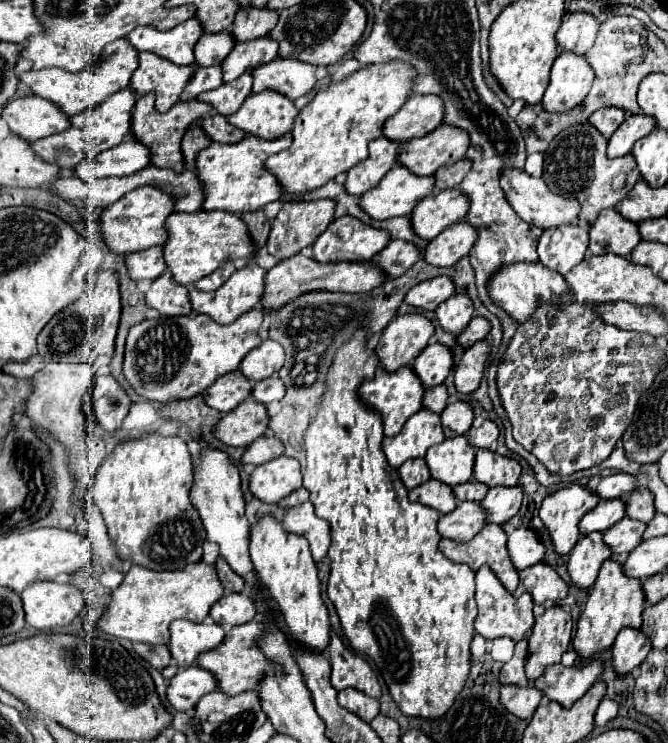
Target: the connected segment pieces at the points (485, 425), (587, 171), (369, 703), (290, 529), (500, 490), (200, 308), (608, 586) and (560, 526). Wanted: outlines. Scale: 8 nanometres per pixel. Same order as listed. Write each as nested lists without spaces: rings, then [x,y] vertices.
[[[481,421],[479,425],[471,427],[465,433],[467,443],[471,443],[475,449],[487,449],[497,437],[499,437],[499,429],[493,421]]]
[[[583,123],[583,125],[573,125],[565,129],[561,135],[557,135],[545,153],[543,181],[553,193],[577,199],[581,205],[579,219],[587,223],[593,223],[599,211],[615,207],[641,179],[633,155],[607,159],[605,151],[607,151],[607,139],[603,139],[603,135],[595,131],[595,127]]]
[[[355,689],[339,691],[339,705],[343,709],[355,713],[357,717],[361,717],[367,723],[371,723],[379,715],[379,701],[363,695],[361,691],[355,691]]]
[[[301,503],[297,507],[287,509],[285,519],[283,519],[283,529],[287,533],[295,533],[301,535],[309,541],[311,547],[311,555],[315,559],[315,563],[323,561],[327,557],[327,549],[329,549],[329,523],[325,523],[323,519],[319,519],[313,511],[313,505]]]
[[[493,487],[487,491],[487,497],[481,501],[481,507],[487,511],[487,523],[503,525],[513,515],[517,515],[523,499],[523,489],[517,487]]]
[[[251,261],[251,263],[245,263],[243,267],[239,267],[235,271],[235,275],[231,275],[231,279],[227,279],[227,283],[223,283],[223,287],[219,287],[217,291],[205,293],[205,291],[199,291],[199,289],[195,289],[191,285],[189,287],[189,299],[191,299],[193,311],[195,313],[201,313],[201,315],[207,315],[207,317],[211,317],[213,321],[217,321],[221,325],[233,323],[239,315],[251,311],[259,303],[259,299],[263,295],[265,273],[267,273],[265,269],[261,269],[255,261]]]
[[[607,559],[603,563],[601,571],[599,571],[595,585],[589,591],[587,605],[585,605],[581,617],[579,617],[577,633],[575,633],[575,639],[573,639],[573,647],[579,653],[579,657],[591,659],[601,651],[607,651],[613,645],[617,633],[625,627],[639,629],[643,609],[645,609],[645,595],[641,591],[641,581],[625,577],[621,563]]]
[[[571,485],[543,499],[539,517],[549,529],[555,553],[567,555],[579,541],[579,521],[599,503],[599,497],[583,485]]]

